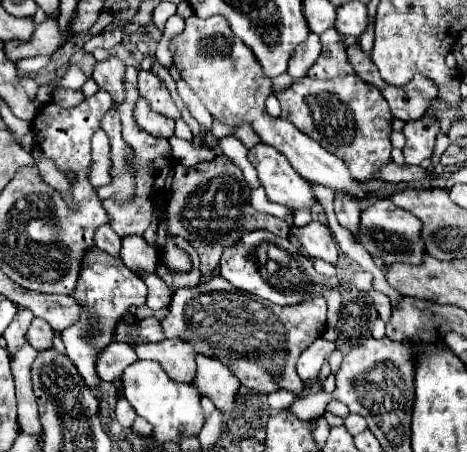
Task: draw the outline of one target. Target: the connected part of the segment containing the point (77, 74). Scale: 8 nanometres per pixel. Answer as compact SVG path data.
M71 65L69 71L65 73L65 77L59 83L55 83L53 87L59 87L61 85L65 89L81 89L87 79L89 79L89 75L85 75L85 71L79 65Z

